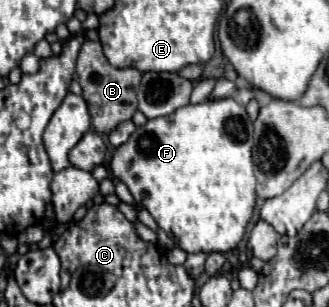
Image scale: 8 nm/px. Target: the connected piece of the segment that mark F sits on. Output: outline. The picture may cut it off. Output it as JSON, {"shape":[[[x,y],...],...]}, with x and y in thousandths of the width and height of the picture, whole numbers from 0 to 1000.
{"shape":[[[711,322],[565,342],[511,381],[474,381],[438,414],[419,414],[389,466],[347,492],[334,550],[347,577],[389,603],[401,642],[456,687],[480,739],[529,772],[553,818],[693,824],[729,798],[778,668],[766,433],[772,414],[748,355]]]}

